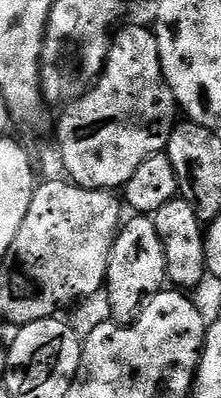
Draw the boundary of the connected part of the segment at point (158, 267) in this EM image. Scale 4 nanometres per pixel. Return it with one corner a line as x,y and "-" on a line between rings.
131,216
120,225
107,269
105,295
110,317
120,324
130,324
139,316
148,298
168,285
165,248
157,236
157,224
151,216

